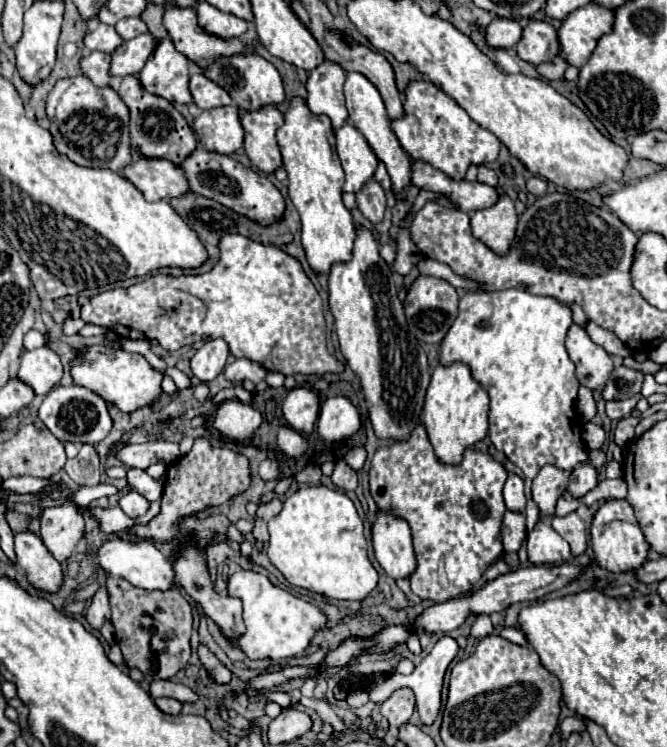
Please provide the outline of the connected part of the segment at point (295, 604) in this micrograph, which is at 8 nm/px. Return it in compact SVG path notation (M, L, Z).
M252 570L236 572L234 576L228 578L228 592L232 594L230 580L244 580L244 588L246 588L246 592L240 596L240 600L244 602L246 634L238 638L238 646L248 658L254 658L254 660L292 658L294 654L306 650L312 636L324 628L324 616L314 604L304 602L288 594L286 590L274 586L264 574L258 574Z

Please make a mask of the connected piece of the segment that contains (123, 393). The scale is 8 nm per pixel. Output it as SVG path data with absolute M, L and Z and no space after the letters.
M108 344L90 346L82 356L74 356L72 360L72 378L78 386L86 386L96 392L104 400L118 406L122 412L134 412L142 406L150 406L162 398L162 380L164 372L152 368L144 356L134 352L124 352L120 348L112 348Z

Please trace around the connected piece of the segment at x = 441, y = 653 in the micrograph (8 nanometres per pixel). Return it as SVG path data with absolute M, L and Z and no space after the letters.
M442 636L442 638L434 644L432 652L422 660L422 664L414 668L412 674L390 674L384 684L378 684L378 686L374 686L374 688L370 690L370 700L372 700L372 702L382 702L382 700L386 700L386 696L392 694L394 690L398 690L398 688L410 688L410 690L414 692L414 696L416 696L416 708L418 708L420 720L422 720L424 724L432 724L434 718L436 718L436 714L438 714L438 710L440 710L440 692L442 692L444 674L446 674L450 662L456 658L458 650L460 650L460 644L458 644L456 638L452 638L452 636Z

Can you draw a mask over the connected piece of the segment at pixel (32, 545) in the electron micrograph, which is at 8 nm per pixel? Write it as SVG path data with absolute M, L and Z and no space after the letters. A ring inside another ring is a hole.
M32 532L16 534L14 546L16 546L18 564L24 568L26 578L34 586L34 590L54 594L62 588L64 584L62 566L44 546L40 536Z

